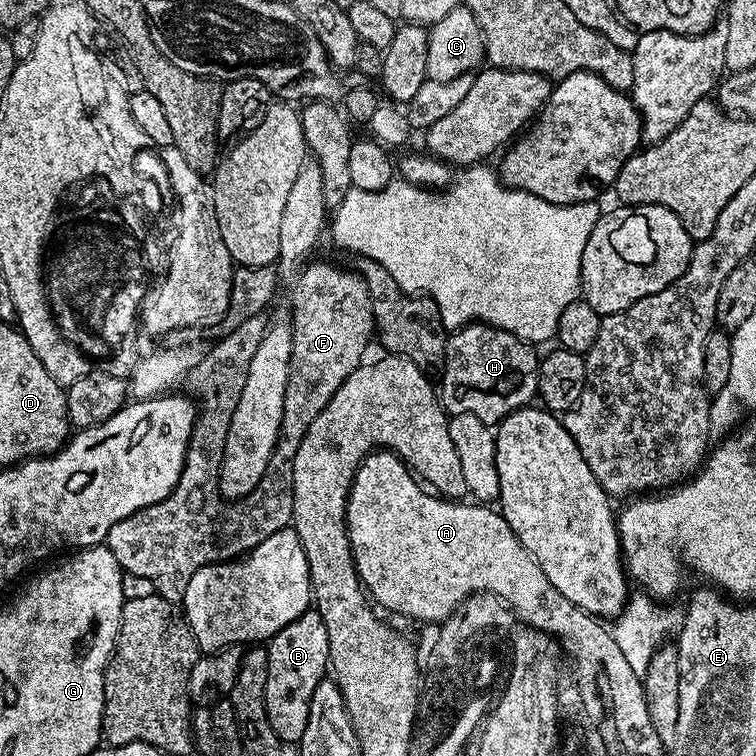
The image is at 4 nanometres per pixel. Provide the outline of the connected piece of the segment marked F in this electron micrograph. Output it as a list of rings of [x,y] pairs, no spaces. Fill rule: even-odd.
[[[316,258],[296,277],[294,287],[296,289],[292,292],[292,308],[290,307],[292,361],[290,378],[286,382],[284,417],[276,453],[272,455],[272,461],[268,464],[264,481],[249,496],[243,496],[241,500],[229,502],[220,495],[220,467],[224,461],[226,434],[234,418],[234,406],[237,405],[238,398],[242,398],[242,386],[246,386],[246,370],[250,370],[250,362],[254,359],[258,344],[262,342],[266,331],[265,317],[258,315],[246,318],[246,322],[242,322],[238,330],[220,336],[219,343],[214,345],[210,352],[205,351],[201,355],[198,366],[194,366],[194,370],[188,375],[186,388],[198,405],[198,415],[196,424],[192,427],[192,437],[188,443],[186,462],[182,466],[178,486],[174,486],[174,490],[162,502],[146,506],[130,514],[130,518],[122,518],[122,522],[110,526],[106,547],[114,554],[121,569],[129,577],[137,576],[138,579],[153,584],[156,587],[153,589],[170,601],[183,601],[186,586],[190,586],[190,578],[194,578],[194,574],[207,564],[235,560],[251,552],[254,546],[266,542],[270,534],[278,534],[278,530],[291,525],[294,510],[292,497],[294,454],[306,430],[310,430],[310,422],[314,422],[314,418],[322,414],[326,402],[334,398],[338,386],[342,386],[342,382],[350,378],[353,370],[360,367],[365,359],[364,351],[368,348],[368,339],[371,336],[373,339],[374,329],[378,324],[378,312],[377,309],[372,309],[372,292],[358,273],[351,272],[340,264],[331,264],[328,260]]]

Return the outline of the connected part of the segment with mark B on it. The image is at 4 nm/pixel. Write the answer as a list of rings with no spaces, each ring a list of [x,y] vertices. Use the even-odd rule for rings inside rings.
[[[304,610],[276,632],[276,637],[266,644],[268,650],[268,677],[266,678],[266,714],[274,734],[285,745],[295,745],[302,738],[310,718],[310,702],[314,690],[325,679],[330,668],[328,658],[328,635],[322,614]],[[325,671],[325,672],[324,672]]]

